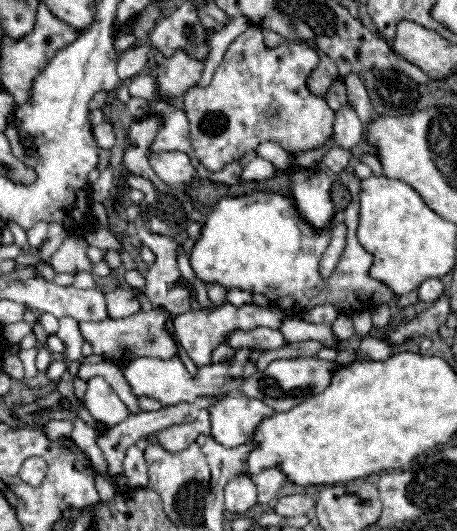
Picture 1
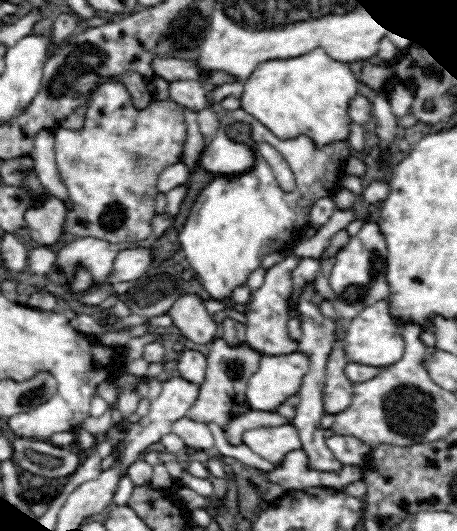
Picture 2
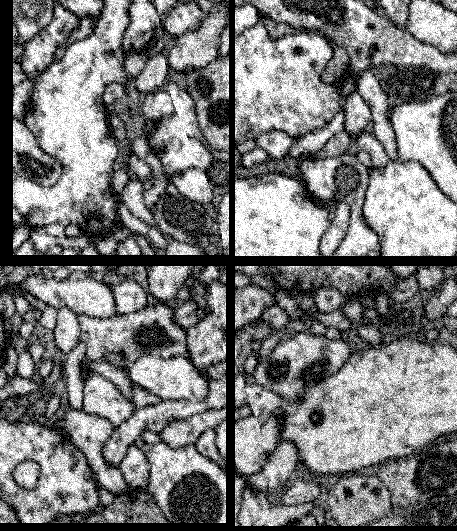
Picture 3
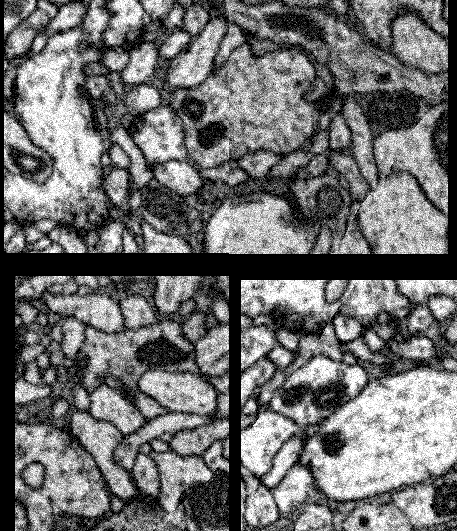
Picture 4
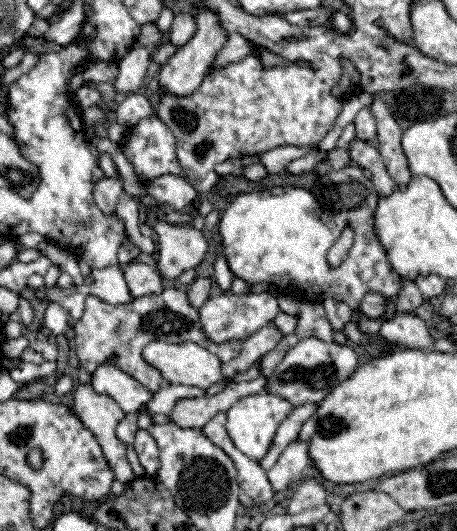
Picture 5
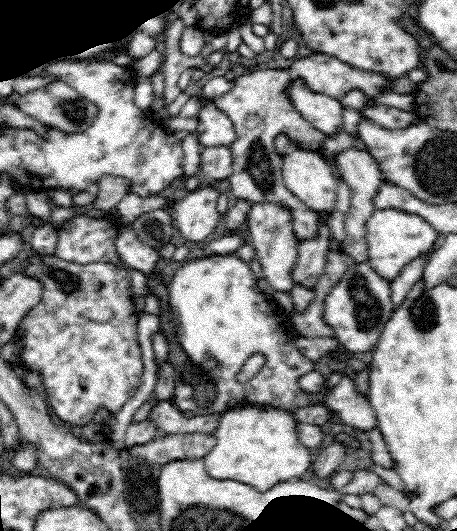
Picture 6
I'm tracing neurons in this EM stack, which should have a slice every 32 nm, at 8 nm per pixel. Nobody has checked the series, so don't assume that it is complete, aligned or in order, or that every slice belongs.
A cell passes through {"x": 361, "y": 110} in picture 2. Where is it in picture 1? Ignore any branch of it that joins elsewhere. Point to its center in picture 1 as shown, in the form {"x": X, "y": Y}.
{"x": 430, "y": 290}

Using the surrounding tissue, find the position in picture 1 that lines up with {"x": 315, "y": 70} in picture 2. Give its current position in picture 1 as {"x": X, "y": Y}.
{"x": 435, "y": 233}

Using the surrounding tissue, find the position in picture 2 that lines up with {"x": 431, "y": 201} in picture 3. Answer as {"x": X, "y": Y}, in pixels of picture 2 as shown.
{"x": 299, "y": 69}

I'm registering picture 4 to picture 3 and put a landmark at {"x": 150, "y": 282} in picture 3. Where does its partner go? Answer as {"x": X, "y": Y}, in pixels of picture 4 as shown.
{"x": 154, "y": 297}

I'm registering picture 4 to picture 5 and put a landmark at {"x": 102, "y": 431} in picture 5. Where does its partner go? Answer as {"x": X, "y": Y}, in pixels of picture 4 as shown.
{"x": 101, "y": 452}

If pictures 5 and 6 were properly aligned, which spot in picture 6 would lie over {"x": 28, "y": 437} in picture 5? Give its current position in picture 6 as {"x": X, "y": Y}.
{"x": 329, "y": 0}

